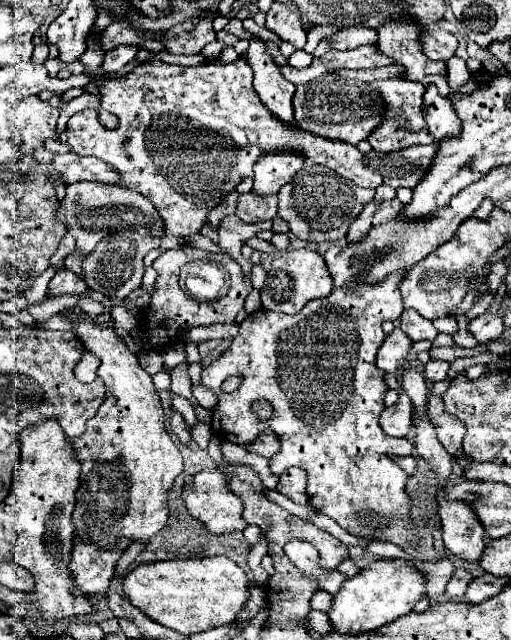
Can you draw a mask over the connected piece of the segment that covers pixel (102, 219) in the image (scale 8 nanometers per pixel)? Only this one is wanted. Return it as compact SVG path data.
M81 181L81 183L67 185L67 195L63 201L59 201L59 207L57 207L57 221L65 223L67 231L73 231L76 241L75 252L83 254L68 255L64 267L82 277L83 259L91 254L93 247L103 237L107 237L113 231L121 231L121 229L131 229L141 235L151 235L151 233L161 235L163 223L159 219L161 217L157 209L153 207L153 203L145 199L141 193L135 193L131 189L123 189L119 185L93 183L93 181Z

